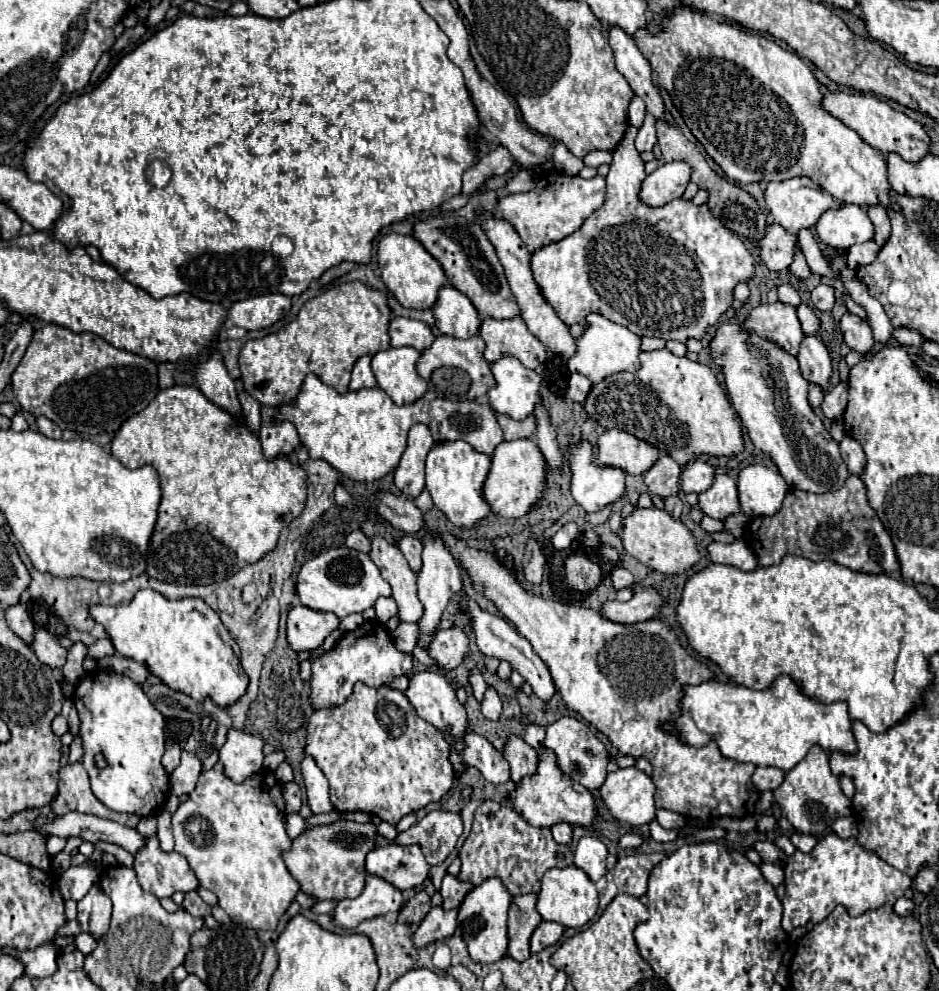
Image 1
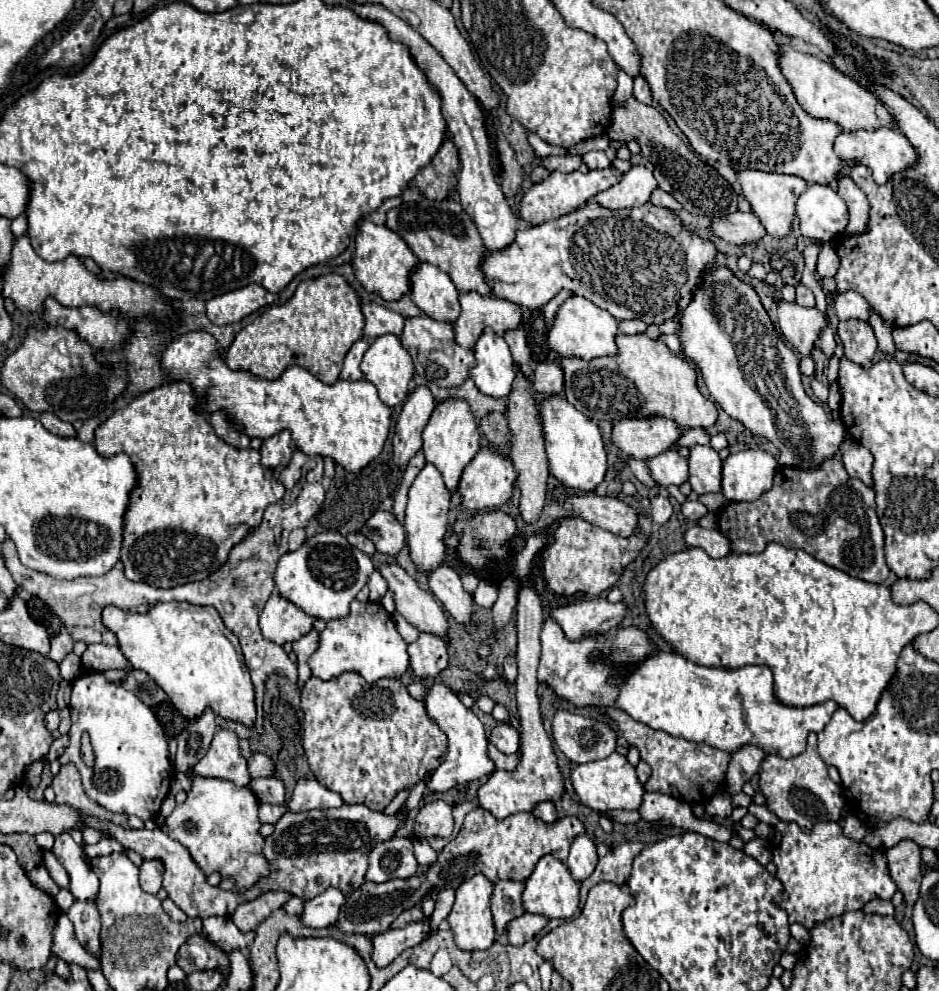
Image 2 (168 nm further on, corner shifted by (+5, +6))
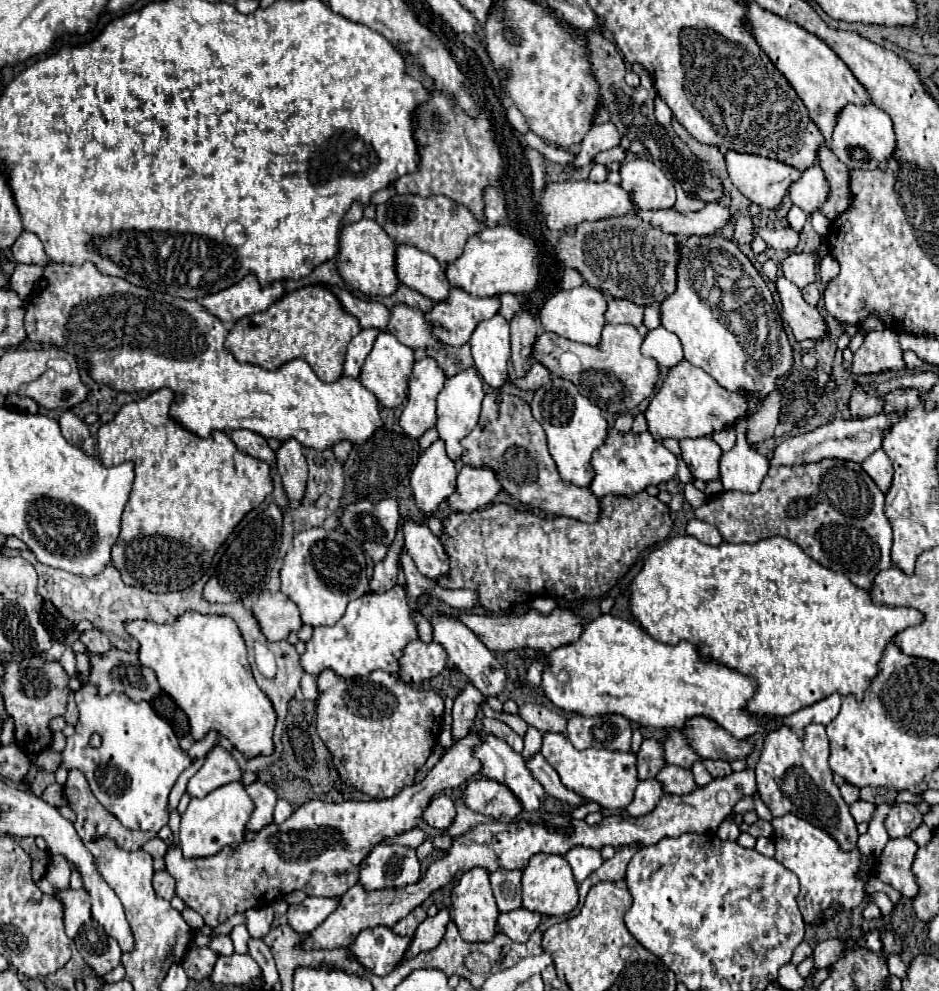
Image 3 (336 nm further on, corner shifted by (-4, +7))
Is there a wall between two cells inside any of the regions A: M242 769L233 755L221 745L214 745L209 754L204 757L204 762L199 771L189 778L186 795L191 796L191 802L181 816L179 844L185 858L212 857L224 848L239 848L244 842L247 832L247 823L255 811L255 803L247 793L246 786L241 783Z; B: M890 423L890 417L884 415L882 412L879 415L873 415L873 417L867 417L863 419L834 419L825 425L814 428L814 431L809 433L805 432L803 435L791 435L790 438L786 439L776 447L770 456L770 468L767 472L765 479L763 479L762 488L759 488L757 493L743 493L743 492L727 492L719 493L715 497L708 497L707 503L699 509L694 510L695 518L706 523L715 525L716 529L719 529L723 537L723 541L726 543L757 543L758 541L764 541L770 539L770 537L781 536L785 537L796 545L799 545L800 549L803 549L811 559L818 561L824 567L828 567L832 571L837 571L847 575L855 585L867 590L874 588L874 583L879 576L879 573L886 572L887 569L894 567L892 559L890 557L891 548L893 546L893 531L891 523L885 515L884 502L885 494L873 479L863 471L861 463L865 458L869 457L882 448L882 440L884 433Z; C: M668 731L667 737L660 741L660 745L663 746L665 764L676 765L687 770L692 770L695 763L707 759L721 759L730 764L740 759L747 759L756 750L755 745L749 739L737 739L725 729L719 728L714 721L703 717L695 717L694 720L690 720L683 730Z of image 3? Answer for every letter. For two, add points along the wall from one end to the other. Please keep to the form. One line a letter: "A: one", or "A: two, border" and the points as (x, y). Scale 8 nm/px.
A: two, border (240, 782), (227, 782), (217, 786), (201, 797), (194, 796), (192, 798)
B: two, border (860, 464), (852, 460), (827, 457), (816, 462), (770, 466)
C: two, border (682, 730), (690, 746), (701, 760)

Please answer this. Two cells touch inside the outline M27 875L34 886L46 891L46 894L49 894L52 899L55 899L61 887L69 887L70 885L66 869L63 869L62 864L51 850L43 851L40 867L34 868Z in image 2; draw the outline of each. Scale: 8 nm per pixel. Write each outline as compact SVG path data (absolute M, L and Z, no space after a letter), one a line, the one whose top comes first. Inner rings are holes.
M51 850L43 851L43 858L40 868L46 869L52 880L58 884L58 887L69 887L70 880L66 869L63 869L62 864L55 857Z
M36 867L30 873L27 873L27 875L30 881L34 883L34 886L46 891L46 894L49 894L52 899L55 899L61 887L58 887L58 884L52 880L46 869Z

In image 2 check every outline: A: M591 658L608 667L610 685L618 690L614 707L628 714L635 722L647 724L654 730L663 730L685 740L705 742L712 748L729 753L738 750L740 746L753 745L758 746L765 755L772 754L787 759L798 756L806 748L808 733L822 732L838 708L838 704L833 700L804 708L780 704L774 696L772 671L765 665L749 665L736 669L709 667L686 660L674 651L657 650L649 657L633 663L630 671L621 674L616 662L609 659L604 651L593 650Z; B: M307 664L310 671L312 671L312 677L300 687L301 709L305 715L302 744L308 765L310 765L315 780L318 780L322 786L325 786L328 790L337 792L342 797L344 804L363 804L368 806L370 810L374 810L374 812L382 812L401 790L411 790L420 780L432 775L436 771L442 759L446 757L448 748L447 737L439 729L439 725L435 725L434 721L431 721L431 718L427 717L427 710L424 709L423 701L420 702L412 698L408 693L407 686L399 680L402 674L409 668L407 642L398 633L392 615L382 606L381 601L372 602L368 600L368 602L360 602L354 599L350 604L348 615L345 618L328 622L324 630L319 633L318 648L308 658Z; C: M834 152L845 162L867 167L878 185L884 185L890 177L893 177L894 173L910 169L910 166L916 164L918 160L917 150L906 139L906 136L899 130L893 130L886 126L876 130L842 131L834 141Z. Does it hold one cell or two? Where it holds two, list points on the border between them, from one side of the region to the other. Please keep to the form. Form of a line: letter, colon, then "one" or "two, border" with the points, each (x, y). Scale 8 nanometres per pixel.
A: one
B: two, border (312, 676), (324, 680), (350, 670), (359, 673), (368, 682), (381, 677), (398, 679)
C: one

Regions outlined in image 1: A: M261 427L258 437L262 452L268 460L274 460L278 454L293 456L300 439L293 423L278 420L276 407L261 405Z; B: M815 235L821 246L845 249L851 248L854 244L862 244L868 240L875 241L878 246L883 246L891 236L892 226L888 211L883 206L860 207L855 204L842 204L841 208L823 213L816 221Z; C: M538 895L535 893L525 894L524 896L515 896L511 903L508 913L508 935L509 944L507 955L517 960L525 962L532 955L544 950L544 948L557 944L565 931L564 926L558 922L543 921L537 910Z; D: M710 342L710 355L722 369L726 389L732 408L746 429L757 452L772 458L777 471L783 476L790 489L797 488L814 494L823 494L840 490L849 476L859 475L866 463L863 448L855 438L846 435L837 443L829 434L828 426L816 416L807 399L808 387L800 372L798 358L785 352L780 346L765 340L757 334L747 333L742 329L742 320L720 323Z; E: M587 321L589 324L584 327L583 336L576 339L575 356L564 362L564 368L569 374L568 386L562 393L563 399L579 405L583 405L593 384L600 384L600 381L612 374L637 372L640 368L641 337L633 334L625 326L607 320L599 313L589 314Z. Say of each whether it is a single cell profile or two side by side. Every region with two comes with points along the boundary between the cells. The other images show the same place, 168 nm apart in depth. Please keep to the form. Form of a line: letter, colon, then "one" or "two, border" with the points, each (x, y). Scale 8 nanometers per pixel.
A: one
B: two, border (867, 208), (866, 214), (874, 228), (873, 239)
C: two, border (542, 921), (530, 935), (529, 948), (532, 952)
D: two, border (839, 443), (840, 456), (852, 474)
E: two, border (569, 373), (582, 373), (593, 383)

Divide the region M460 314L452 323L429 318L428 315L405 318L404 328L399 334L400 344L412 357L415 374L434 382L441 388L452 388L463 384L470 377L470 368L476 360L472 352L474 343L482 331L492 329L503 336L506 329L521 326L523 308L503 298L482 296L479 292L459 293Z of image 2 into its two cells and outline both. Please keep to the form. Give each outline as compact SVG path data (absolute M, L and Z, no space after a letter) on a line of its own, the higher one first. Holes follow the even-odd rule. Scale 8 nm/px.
M479 292L459 293L460 314L451 323L454 341L471 350L482 331L492 329L503 336L506 329L521 326L523 308L503 298L482 296Z
M428 315L405 318L404 328L399 334L400 344L412 357L415 374L434 382L441 388L452 388L463 384L470 377L470 368L476 360L471 350L462 348L454 341L451 323L429 318Z

